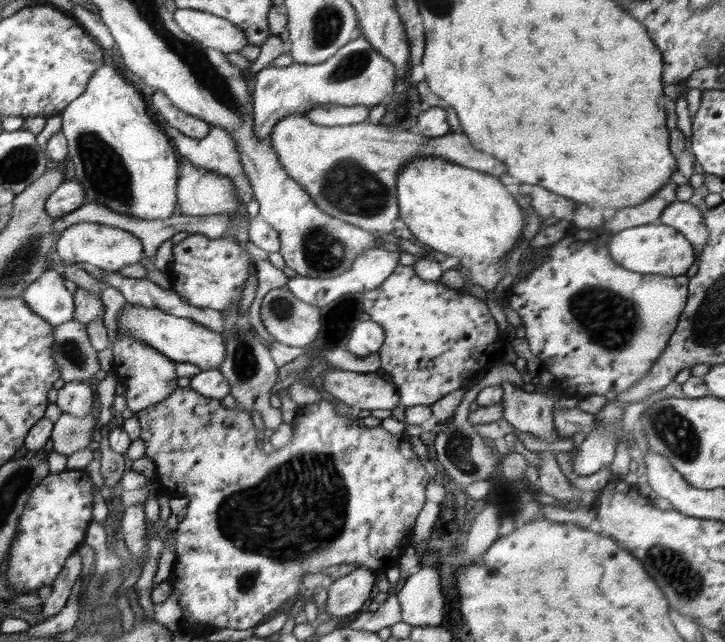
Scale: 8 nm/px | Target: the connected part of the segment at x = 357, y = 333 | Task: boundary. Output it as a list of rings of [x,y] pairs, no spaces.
[[[372,319],[358,323],[352,330],[346,349],[365,357],[377,353],[384,342],[385,332],[381,324]]]

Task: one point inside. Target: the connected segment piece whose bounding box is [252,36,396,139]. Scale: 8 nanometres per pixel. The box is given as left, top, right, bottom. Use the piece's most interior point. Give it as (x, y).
(357, 74)

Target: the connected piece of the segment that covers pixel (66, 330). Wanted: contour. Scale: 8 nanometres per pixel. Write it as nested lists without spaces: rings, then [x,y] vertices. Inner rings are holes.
[[[69,320],[54,326],[52,353],[60,369],[60,379],[66,383],[88,381],[100,370],[98,351],[92,348],[84,323]]]

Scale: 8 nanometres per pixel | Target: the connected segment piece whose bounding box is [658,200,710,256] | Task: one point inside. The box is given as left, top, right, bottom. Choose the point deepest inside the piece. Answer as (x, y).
(684, 216)

